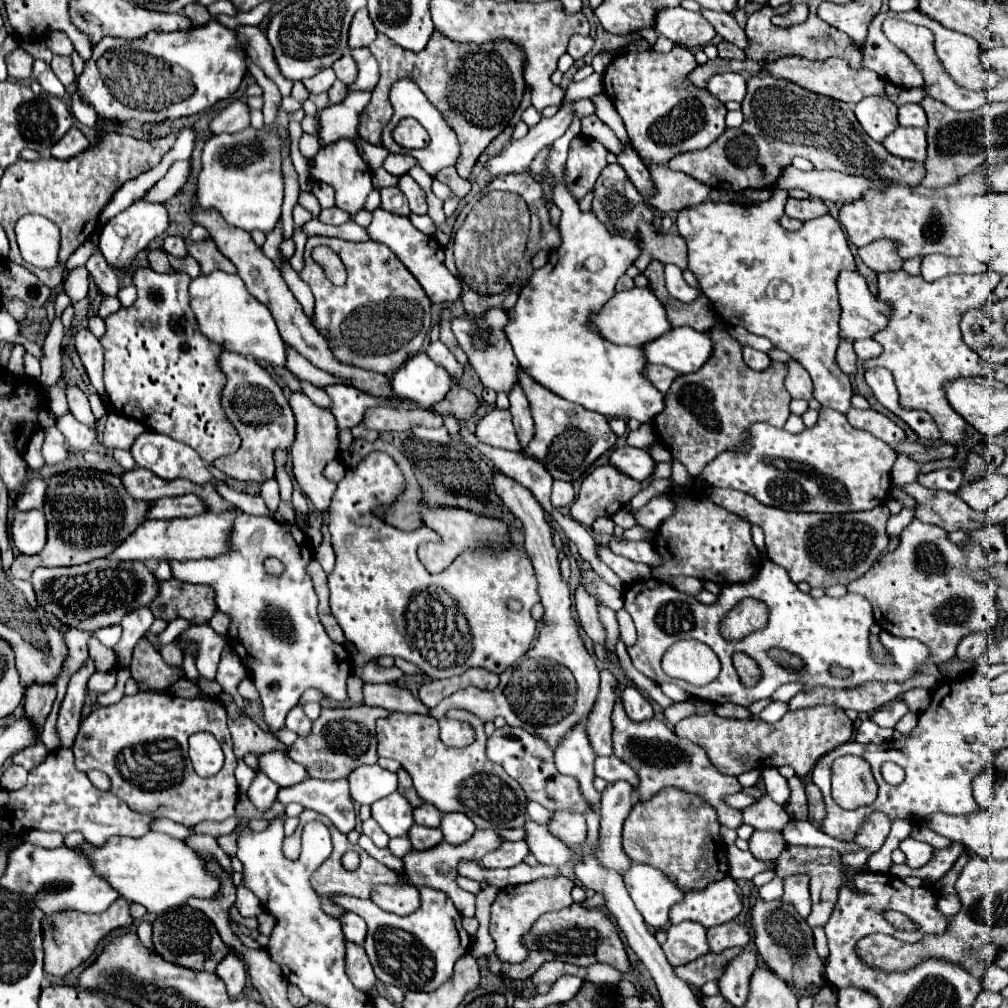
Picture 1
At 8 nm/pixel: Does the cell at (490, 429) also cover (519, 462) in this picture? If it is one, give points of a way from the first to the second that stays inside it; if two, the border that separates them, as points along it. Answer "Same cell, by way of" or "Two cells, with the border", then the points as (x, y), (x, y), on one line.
Two cells, with the border (474, 434), (475, 437), (478, 439), (478, 442), (490, 445), (491, 447), (496, 447), (507, 451), (521, 450)

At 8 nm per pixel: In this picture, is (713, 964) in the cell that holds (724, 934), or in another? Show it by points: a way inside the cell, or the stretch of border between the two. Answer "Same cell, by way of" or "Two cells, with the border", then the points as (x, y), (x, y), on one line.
Two cells, with the border (709, 952), (719, 954), (723, 953), (723, 951), (727, 949), (744, 948)

